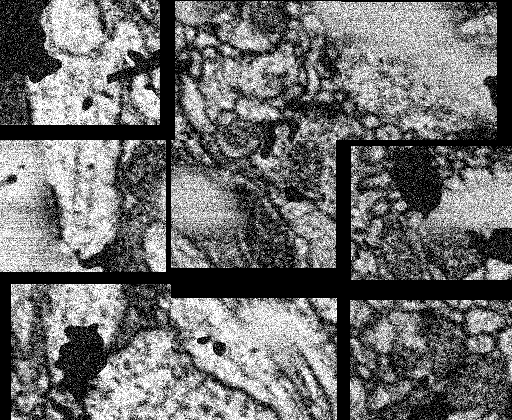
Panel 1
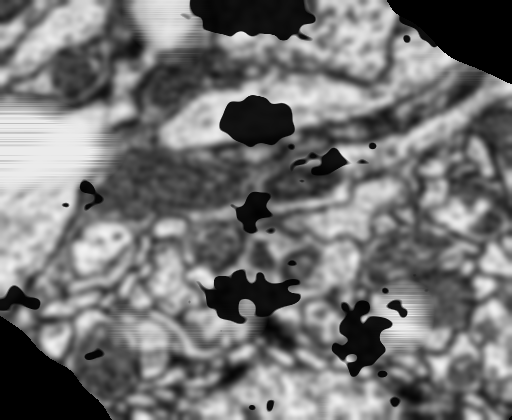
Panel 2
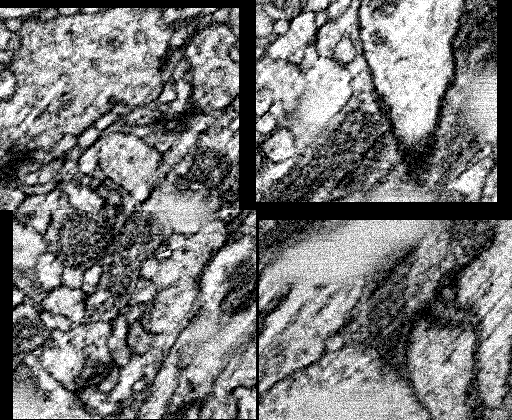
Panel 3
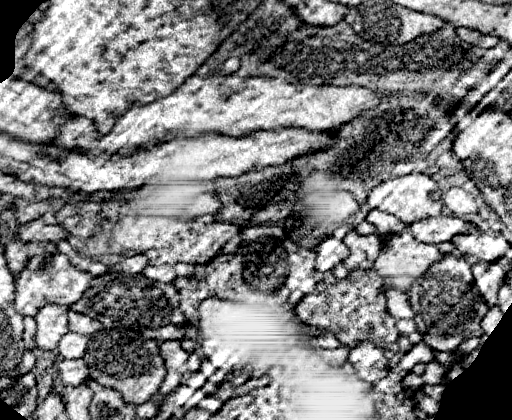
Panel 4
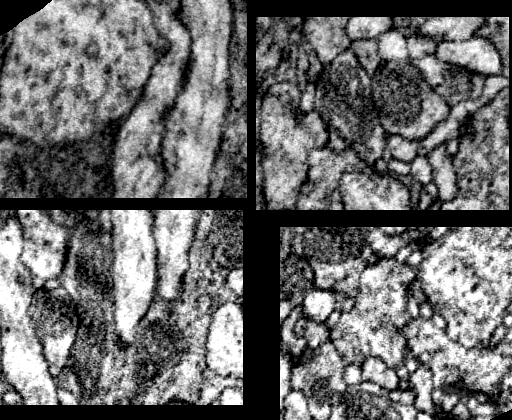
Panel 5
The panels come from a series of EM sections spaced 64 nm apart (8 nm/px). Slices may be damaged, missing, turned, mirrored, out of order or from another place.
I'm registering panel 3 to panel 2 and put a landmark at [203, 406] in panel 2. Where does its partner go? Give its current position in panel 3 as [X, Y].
[173, 19]

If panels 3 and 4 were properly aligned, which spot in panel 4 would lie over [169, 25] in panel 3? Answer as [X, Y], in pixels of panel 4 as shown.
[363, 377]

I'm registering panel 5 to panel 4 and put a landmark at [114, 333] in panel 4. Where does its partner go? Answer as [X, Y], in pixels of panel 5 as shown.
[377, 87]

